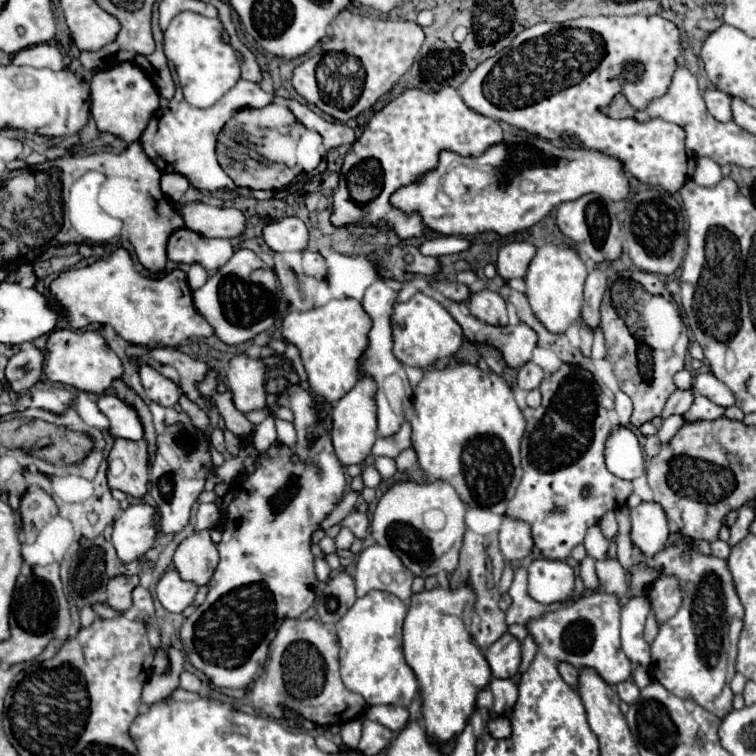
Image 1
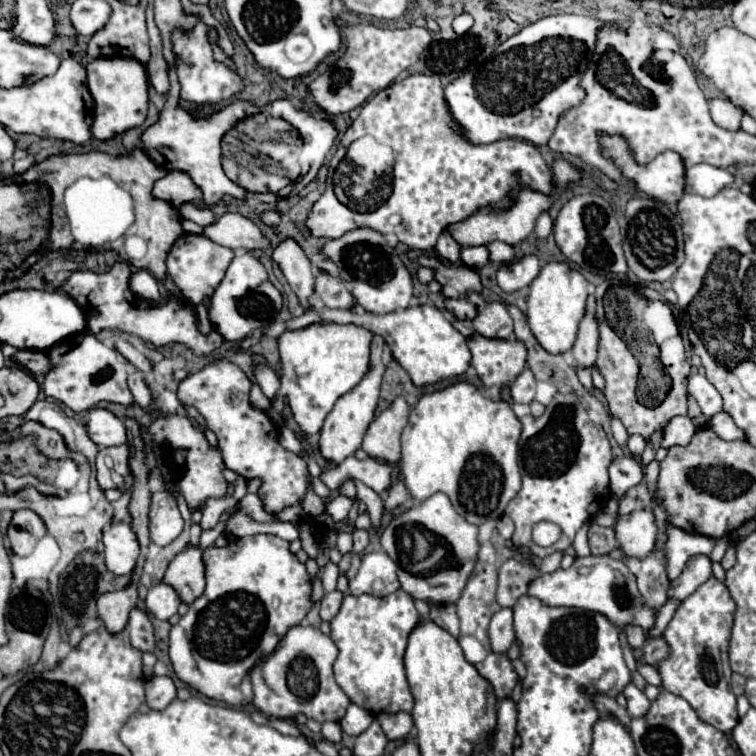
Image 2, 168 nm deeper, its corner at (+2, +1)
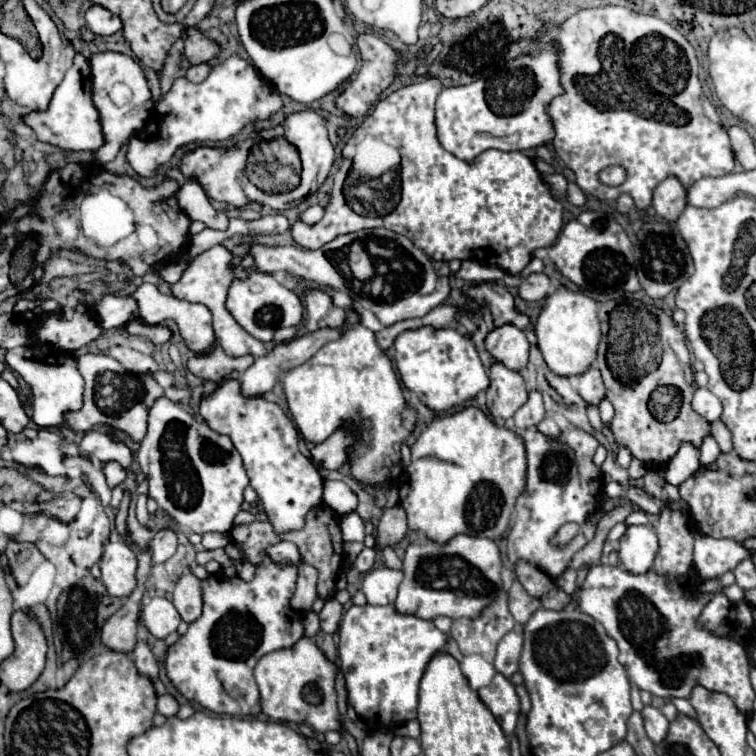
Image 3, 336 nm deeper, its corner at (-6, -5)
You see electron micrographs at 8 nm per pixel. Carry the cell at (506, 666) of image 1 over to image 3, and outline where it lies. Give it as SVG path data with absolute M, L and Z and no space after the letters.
M496 672L490 686L480 688L478 696L490 708L490 712L496 716L502 730L506 734L512 734L516 728L518 714L520 714L520 698L516 694L516 686L506 676Z

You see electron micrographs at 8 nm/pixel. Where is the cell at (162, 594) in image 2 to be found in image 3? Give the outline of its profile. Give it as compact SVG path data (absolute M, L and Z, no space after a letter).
M152 598L148 606L142 610L144 626L154 634L156 638L166 638L170 632L174 632L180 624L180 614L174 608L174 604L168 598Z

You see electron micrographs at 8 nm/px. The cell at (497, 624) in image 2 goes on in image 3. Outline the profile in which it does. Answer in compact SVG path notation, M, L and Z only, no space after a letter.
M510 630L500 642L498 652L494 658L494 668L510 678L518 670L518 658L522 654L522 634L516 630Z

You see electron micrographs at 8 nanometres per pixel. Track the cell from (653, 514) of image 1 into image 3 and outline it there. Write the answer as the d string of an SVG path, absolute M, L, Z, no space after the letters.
M628 526L620 538L618 556L628 572L644 574L658 554L658 536L652 526Z

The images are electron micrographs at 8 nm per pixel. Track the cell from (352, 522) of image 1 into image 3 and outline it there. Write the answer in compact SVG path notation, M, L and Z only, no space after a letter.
M364 548L364 550L358 554L354 566L356 566L360 572L368 572L368 570L374 566L374 562L376 562L376 550L374 550L374 548Z

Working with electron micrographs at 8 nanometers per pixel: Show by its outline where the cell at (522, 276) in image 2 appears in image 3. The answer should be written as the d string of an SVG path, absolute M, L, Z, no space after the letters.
M530 274L526 278L518 278L518 296L526 302L534 302L534 300L542 300L548 294L550 288L550 280L546 274Z

